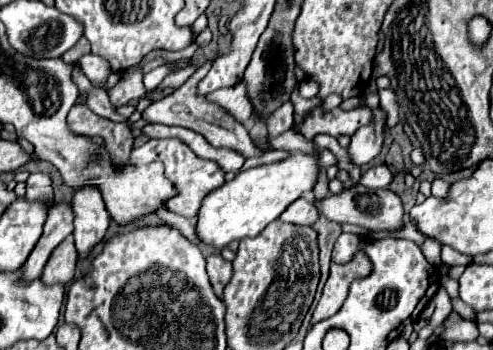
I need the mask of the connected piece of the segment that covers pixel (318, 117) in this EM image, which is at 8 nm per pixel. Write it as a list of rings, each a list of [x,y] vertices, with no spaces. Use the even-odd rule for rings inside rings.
[[[317,105],[305,115],[301,123],[295,123],[293,129],[301,133],[307,141],[313,141],[315,135],[319,133],[327,133],[333,137],[341,137],[341,135],[351,137],[361,125],[367,125],[369,121],[371,121],[369,107],[359,107],[351,111],[335,107],[331,111],[325,111],[323,105]]]

